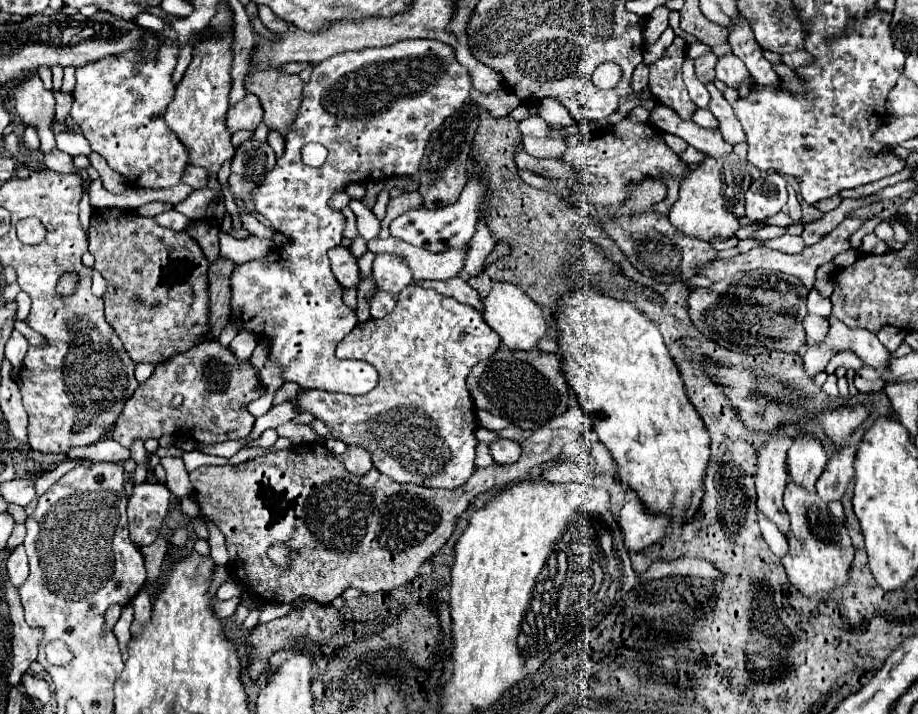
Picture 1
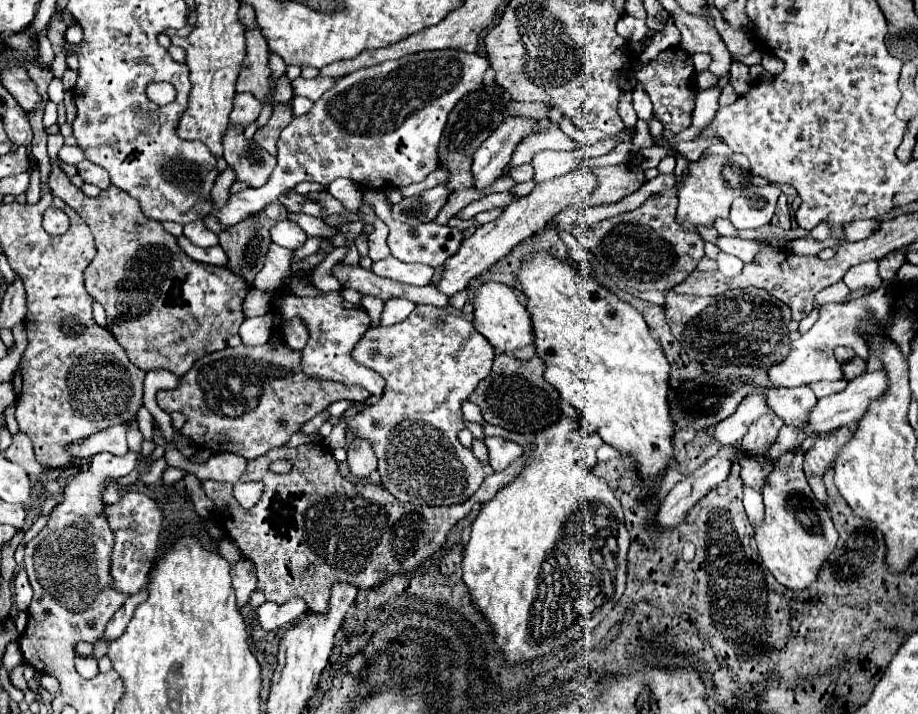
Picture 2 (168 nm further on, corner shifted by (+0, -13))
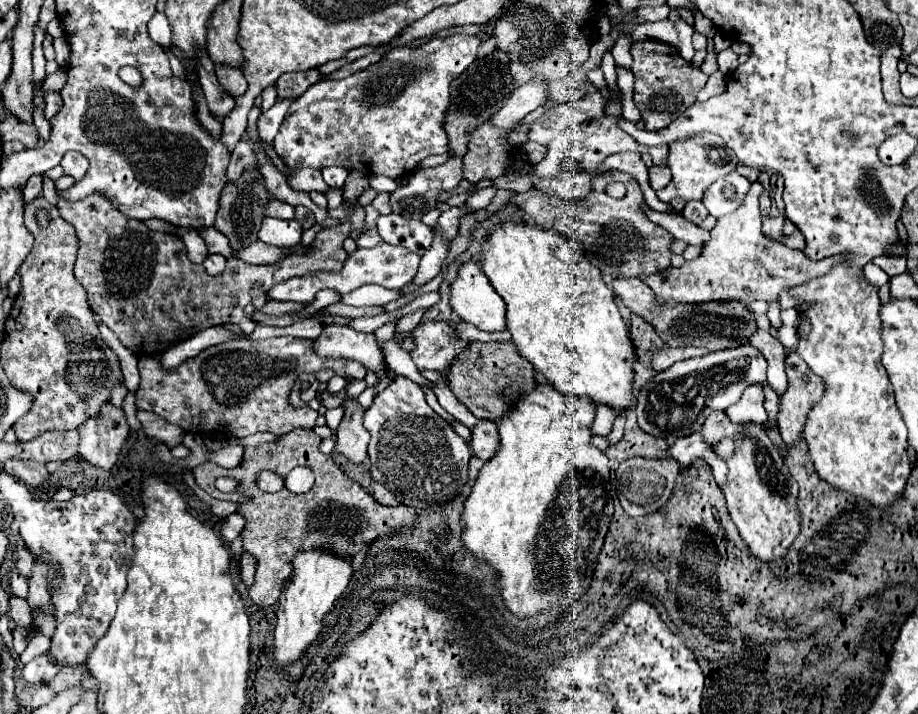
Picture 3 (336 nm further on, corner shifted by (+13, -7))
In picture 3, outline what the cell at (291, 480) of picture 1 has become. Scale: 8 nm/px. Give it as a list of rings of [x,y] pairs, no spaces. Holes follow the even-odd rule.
[[[296,429],[288,435],[282,435],[278,443],[266,443],[266,445],[260,445],[260,447],[246,447],[244,451],[244,461],[240,467],[236,469],[222,469],[220,465],[212,463],[212,461],[206,461],[198,467],[192,469],[194,473],[194,479],[196,479],[196,485],[206,491],[210,497],[214,499],[228,499],[228,501],[240,501],[242,507],[238,509],[242,515],[246,515],[248,523],[242,531],[242,537],[244,537],[244,549],[254,555],[254,559],[258,559],[258,567],[256,567],[256,579],[254,579],[254,585],[250,587],[250,599],[260,605],[260,607],[266,607],[266,605],[272,605],[278,601],[278,595],[280,595],[280,589],[282,585],[290,579],[292,575],[292,559],[296,555],[296,551],[302,551],[302,549],[312,549],[312,547],[330,547],[332,551],[340,553],[340,555],[356,555],[360,551],[358,545],[362,543],[370,543],[374,539],[378,539],[380,535],[388,535],[388,533],[394,533],[406,525],[412,525],[412,521],[416,521],[416,513],[404,505],[400,507],[386,507],[386,505],[380,505],[370,493],[366,493],[358,483],[354,483],[348,475],[344,475],[338,465],[332,461],[330,455],[324,455],[320,453],[318,445],[320,445],[320,437],[310,431],[310,429]],[[298,465],[306,465],[310,467],[314,473],[316,473],[316,483],[314,487],[308,491],[308,493],[290,493],[288,489],[282,489],[274,495],[270,493],[264,493],[256,487],[256,475],[260,469],[272,469],[274,473],[286,477],[294,467]],[[218,477],[234,477],[238,481],[238,491],[234,493],[222,493],[214,487],[214,481]]]

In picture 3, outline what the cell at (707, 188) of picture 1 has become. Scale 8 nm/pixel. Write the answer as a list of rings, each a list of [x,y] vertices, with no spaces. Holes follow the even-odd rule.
[[[692,135],[692,139],[684,139],[684,143],[672,143],[670,145],[670,155],[668,155],[668,167],[672,171],[672,181],[660,189],[656,195],[660,201],[670,201],[674,197],[680,197],[684,201],[692,199],[702,199],[704,189],[714,183],[718,177],[728,175],[730,171],[736,169],[736,155],[724,147],[724,141],[718,135]]]

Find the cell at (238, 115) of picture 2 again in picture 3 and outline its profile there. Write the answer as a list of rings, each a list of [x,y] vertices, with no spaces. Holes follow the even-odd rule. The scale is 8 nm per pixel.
[[[218,63],[218,65],[214,65],[214,67],[216,67],[216,77],[218,77],[218,81],[224,85],[224,89],[226,89],[230,95],[238,97],[238,95],[242,95],[242,93],[248,89],[248,83],[246,83],[246,79],[244,79],[244,75],[242,75],[240,69],[228,67],[228,65],[222,65],[222,63]]]

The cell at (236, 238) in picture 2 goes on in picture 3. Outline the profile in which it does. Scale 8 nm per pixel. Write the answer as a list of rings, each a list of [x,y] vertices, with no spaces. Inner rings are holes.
[[[256,169],[244,171],[236,181],[228,181],[222,197],[220,197],[220,209],[216,215],[214,227],[224,233],[230,239],[230,245],[234,251],[240,251],[252,243],[258,241],[258,229],[264,219],[264,207],[268,203],[268,191],[264,187],[264,177]]]

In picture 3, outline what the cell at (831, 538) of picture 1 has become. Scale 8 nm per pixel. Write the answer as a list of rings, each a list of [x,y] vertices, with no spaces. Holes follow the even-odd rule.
[[[714,411],[712,415],[706,417],[702,425],[702,437],[704,443],[714,451],[716,443],[720,443],[726,437],[734,439],[736,433],[740,435],[740,431],[744,431],[744,427],[748,427],[752,435],[736,443],[734,455],[726,459],[728,473],[726,473],[726,483],[720,485],[720,491],[724,493],[728,513],[734,525],[738,527],[742,539],[750,547],[750,551],[760,561],[774,561],[786,555],[786,547],[800,533],[800,511],[796,505],[798,483],[792,479],[774,443],[768,439],[764,431],[760,431],[760,425],[732,423],[722,411]]]

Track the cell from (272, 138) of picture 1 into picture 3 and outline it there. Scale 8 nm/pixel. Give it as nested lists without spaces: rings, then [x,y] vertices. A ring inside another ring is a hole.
[[[318,69],[300,71],[300,73],[284,73],[276,81],[276,91],[280,99],[294,99],[294,95],[304,93],[310,85],[322,81],[324,75]]]

